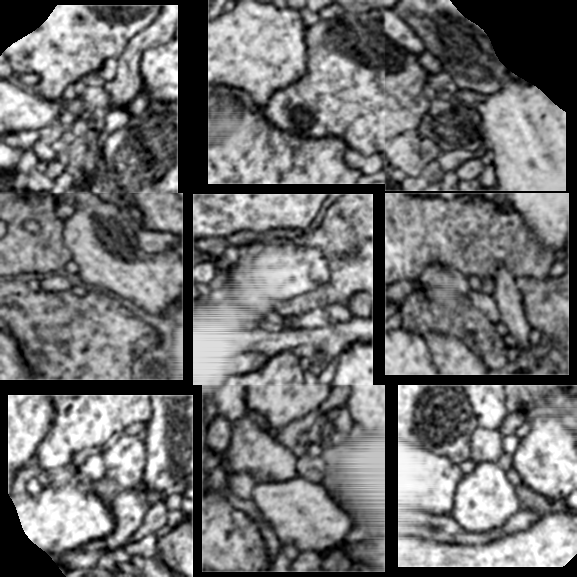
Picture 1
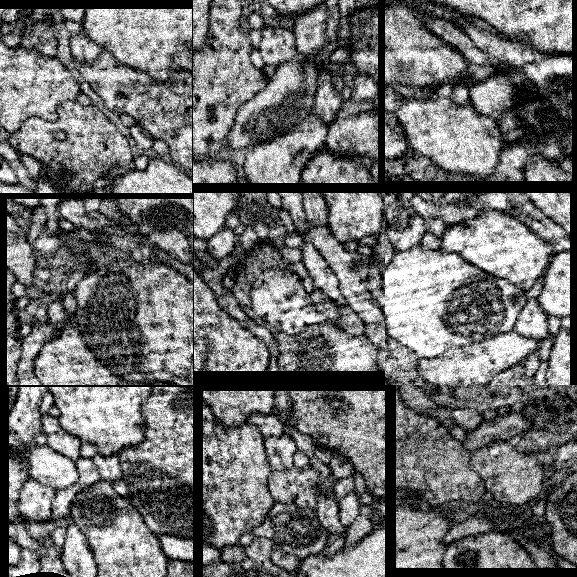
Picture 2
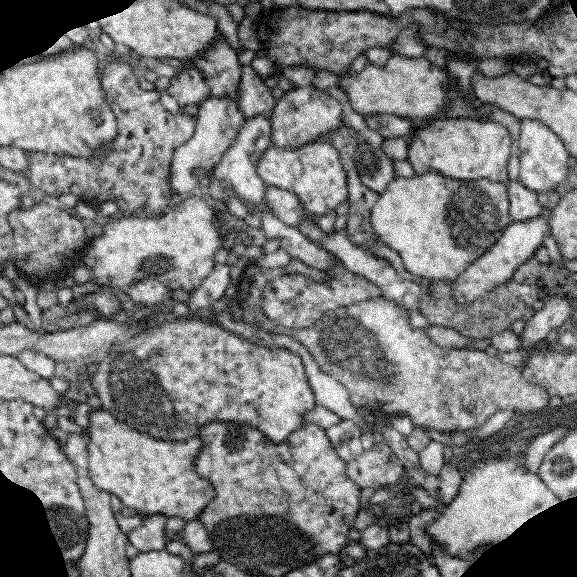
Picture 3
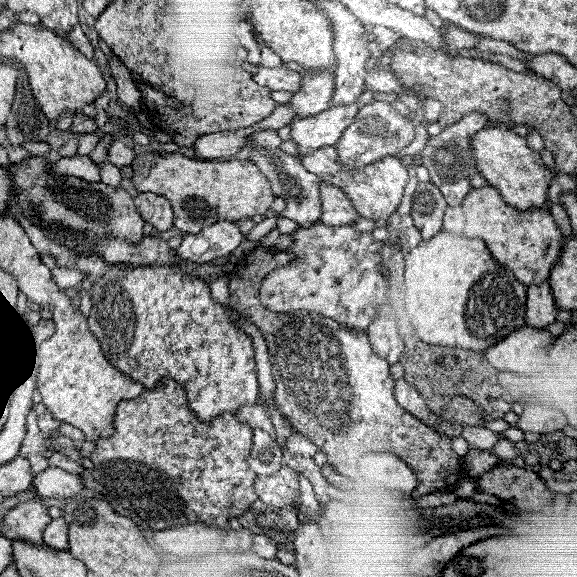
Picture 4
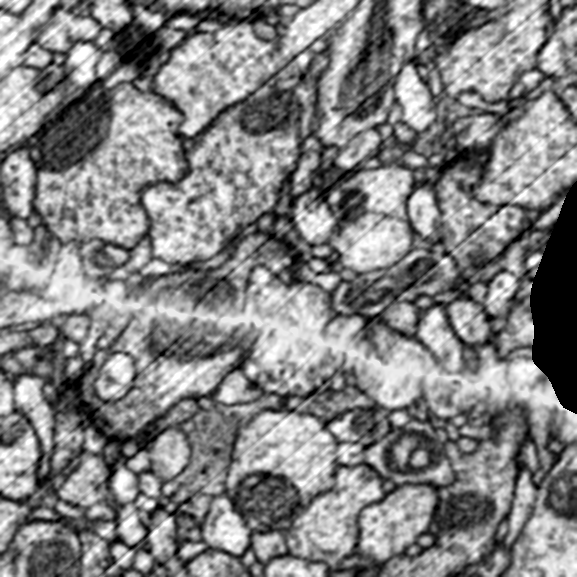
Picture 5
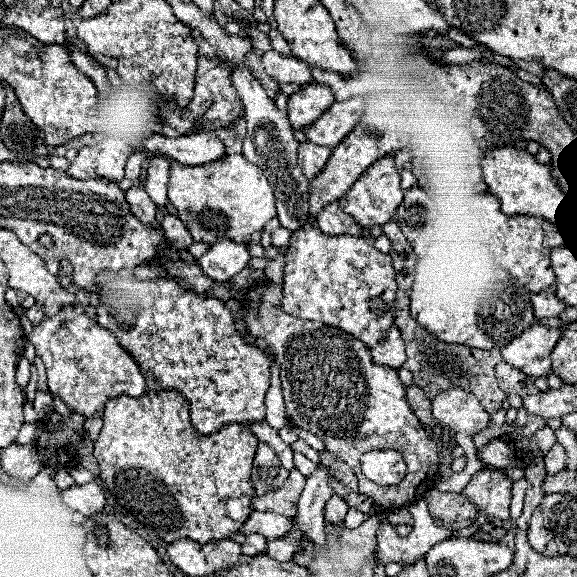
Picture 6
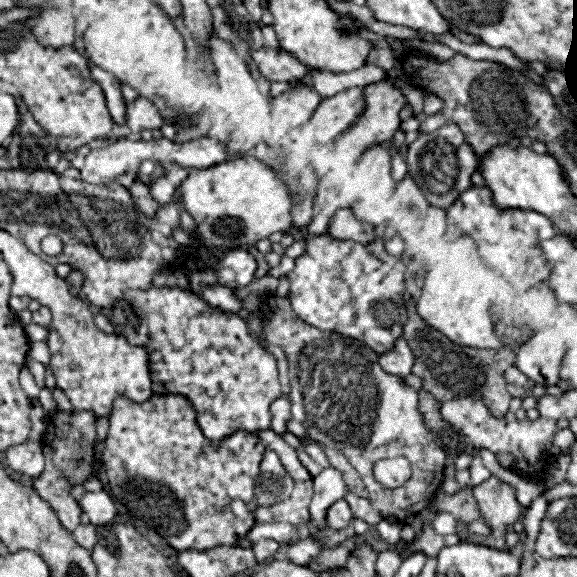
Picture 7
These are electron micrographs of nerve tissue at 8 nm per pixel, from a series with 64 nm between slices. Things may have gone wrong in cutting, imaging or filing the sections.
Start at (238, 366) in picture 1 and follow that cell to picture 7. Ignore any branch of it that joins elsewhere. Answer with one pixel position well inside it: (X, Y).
(343, 227)

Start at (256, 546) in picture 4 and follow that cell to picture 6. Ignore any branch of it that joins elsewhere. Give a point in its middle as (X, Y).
(282, 550)

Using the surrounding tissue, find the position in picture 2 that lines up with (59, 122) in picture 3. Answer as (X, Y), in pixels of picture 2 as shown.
(154, 45)

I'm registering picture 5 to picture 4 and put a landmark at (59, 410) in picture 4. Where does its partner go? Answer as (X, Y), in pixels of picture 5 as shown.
(177, 51)

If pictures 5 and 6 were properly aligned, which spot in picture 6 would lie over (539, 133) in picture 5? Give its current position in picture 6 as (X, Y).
(122, 37)

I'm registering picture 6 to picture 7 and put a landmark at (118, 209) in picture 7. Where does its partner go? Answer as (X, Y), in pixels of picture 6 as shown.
(110, 203)

